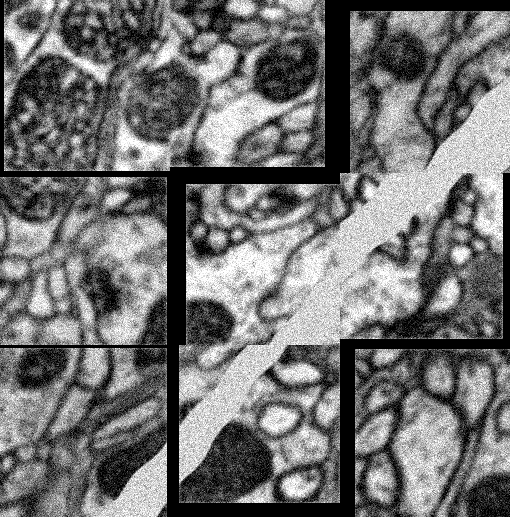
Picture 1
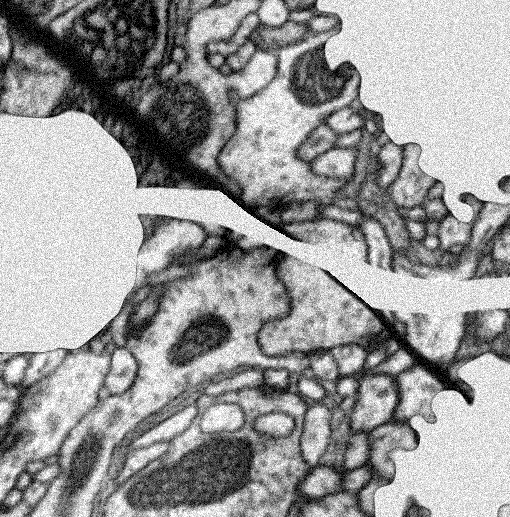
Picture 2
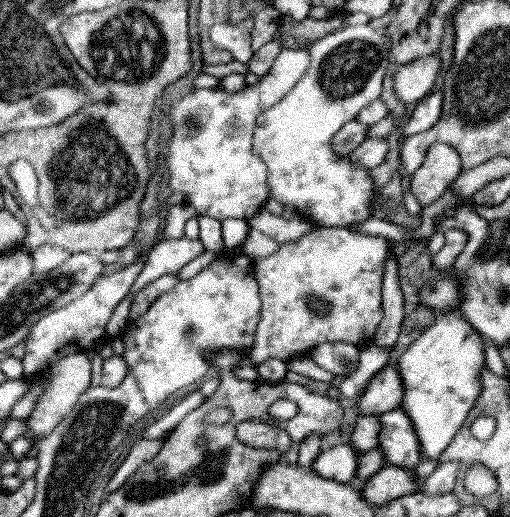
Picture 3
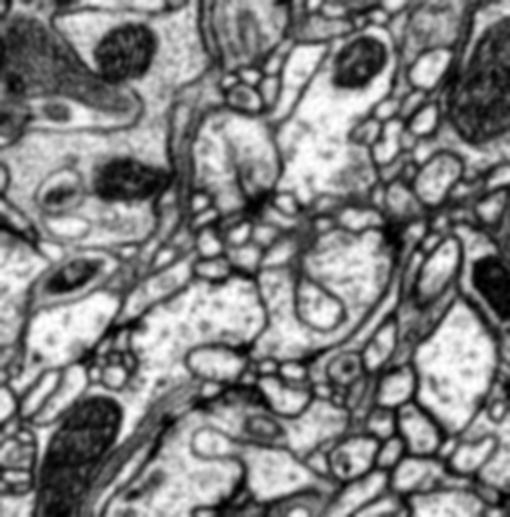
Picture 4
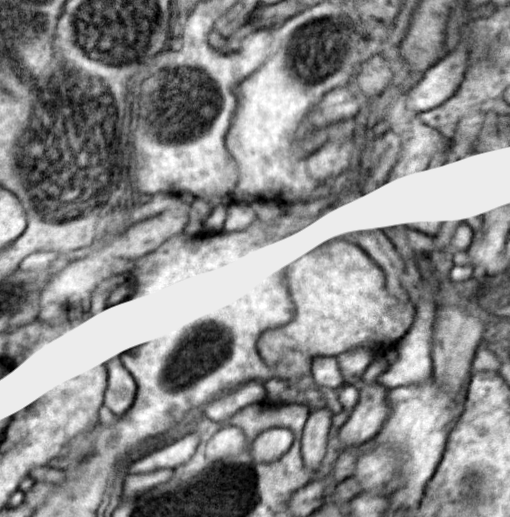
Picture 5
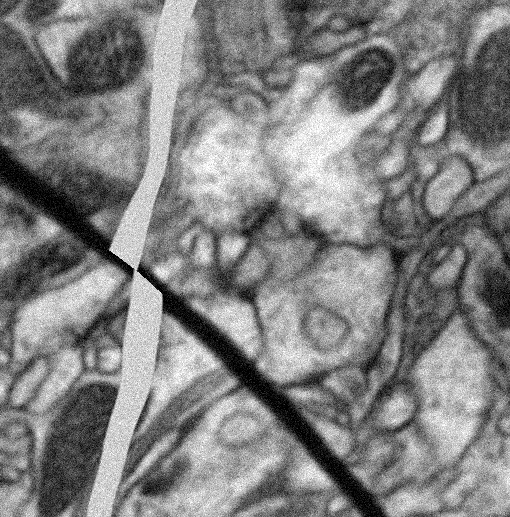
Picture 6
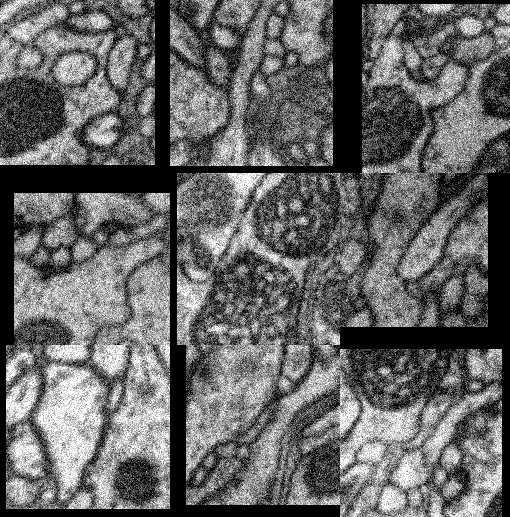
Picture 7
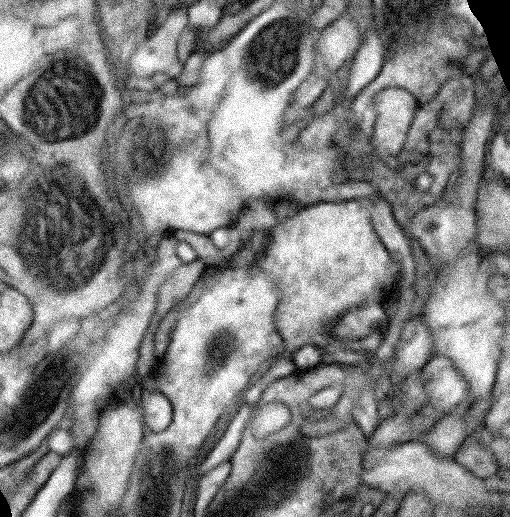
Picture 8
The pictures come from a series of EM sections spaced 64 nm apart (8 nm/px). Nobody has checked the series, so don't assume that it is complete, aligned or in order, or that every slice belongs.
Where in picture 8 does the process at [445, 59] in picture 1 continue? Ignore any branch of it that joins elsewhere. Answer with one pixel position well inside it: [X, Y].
[368, 63]

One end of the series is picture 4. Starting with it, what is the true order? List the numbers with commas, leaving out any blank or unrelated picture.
4, 6, 3, 8, 2, 5, 7, 1

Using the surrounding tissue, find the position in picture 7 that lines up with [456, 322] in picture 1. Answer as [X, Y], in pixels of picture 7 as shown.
[269, 133]

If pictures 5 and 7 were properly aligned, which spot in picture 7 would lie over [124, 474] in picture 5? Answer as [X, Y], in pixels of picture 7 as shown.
[301, 438]

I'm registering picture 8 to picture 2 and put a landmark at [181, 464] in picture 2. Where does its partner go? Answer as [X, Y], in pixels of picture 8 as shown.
[248, 479]

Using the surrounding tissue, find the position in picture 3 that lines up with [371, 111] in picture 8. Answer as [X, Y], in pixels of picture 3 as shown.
[414, 159]

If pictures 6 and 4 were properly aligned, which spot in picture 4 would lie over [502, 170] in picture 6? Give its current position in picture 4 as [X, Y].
[490, 160]

